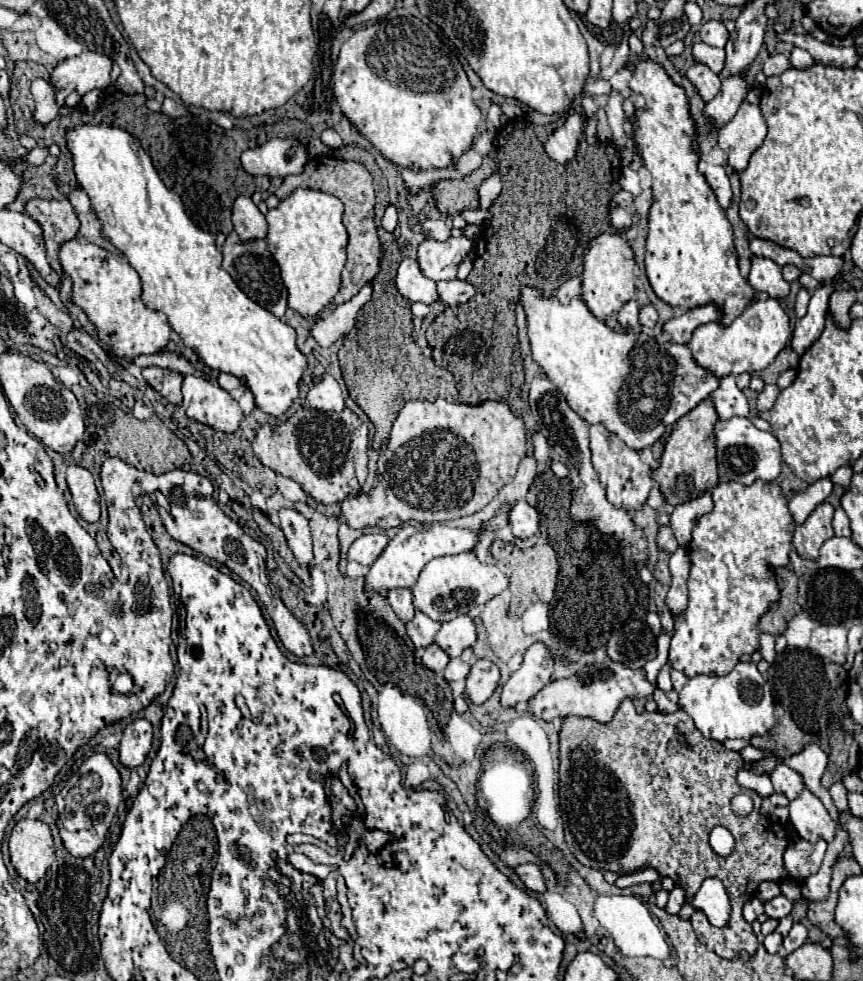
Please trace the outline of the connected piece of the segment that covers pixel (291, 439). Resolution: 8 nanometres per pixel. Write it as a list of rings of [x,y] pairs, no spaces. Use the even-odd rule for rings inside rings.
[[[299,408],[293,416],[289,416],[281,426],[269,426],[263,424],[253,440],[253,452],[273,472],[287,476],[301,484],[301,488],[315,498],[321,504],[337,504],[345,500],[349,494],[357,496],[361,492],[361,486],[367,478],[367,426],[357,420],[357,416],[345,408],[341,414],[331,416],[331,420],[325,420],[325,412],[319,412],[315,408]]]

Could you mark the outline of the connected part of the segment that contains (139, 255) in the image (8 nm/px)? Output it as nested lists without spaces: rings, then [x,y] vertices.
[[[101,124],[69,130],[67,146],[73,154],[77,182],[81,190],[89,194],[93,210],[103,222],[103,234],[125,254],[141,276],[143,304],[151,310],[161,310],[169,318],[171,328],[181,336],[183,344],[191,348],[205,366],[243,380],[243,386],[251,390],[255,398],[255,406],[265,414],[281,418],[297,402],[299,382],[307,368],[307,356],[295,344],[295,330],[253,302],[221,268],[221,252],[215,248],[215,236],[199,230],[189,220],[181,198],[163,184],[139,140],[121,128]]]

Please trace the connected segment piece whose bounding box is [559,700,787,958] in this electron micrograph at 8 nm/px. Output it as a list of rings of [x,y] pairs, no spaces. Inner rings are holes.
[[[624,700],[617,709],[613,719],[607,722],[607,724],[599,724],[599,722],[595,722],[595,720],[591,720],[591,718],[578,718],[576,716],[565,717],[565,720],[563,720],[563,728],[561,728],[561,734],[559,734],[559,746],[561,746],[561,750],[559,750],[559,754],[561,754],[561,766],[559,766],[559,772],[561,772],[561,794],[559,794],[559,796],[561,796],[561,812],[563,812],[565,832],[567,832],[567,834],[565,834],[565,842],[567,842],[569,850],[573,852],[573,856],[575,856],[581,864],[585,864],[585,866],[589,866],[589,868],[611,870],[611,872],[617,872],[617,874],[621,874],[621,876],[627,876],[627,874],[633,874],[633,872],[637,872],[637,870],[643,870],[643,868],[651,868],[651,866],[653,866],[653,868],[659,872],[659,876],[667,876],[667,878],[671,878],[677,886],[683,886],[683,890],[685,890],[685,900],[691,900],[691,896],[699,890],[699,886],[701,886],[701,882],[703,882],[705,878],[715,876],[715,878],[723,880],[723,884],[725,884],[725,888],[727,888],[727,894],[729,898],[731,898],[731,906],[733,906],[731,920],[729,920],[727,926],[723,926],[723,928],[713,928],[711,922],[707,920],[707,916],[705,916],[703,912],[695,910],[693,916],[691,916],[693,930],[695,930],[699,942],[705,944],[707,950],[715,950],[715,954],[721,956],[721,958],[737,958],[737,956],[741,956],[741,954],[753,956],[755,950],[757,950],[757,946],[759,946],[761,942],[759,942],[759,938],[755,936],[751,924],[745,922],[745,918],[743,918],[743,914],[741,914],[741,912],[743,912],[743,904],[745,904],[749,898],[755,896],[753,892],[757,892],[757,888],[759,888],[759,884],[761,884],[763,880],[779,882],[779,878],[785,878],[785,876],[787,876],[787,872],[785,872],[785,868],[783,868],[783,852],[785,852],[785,848],[787,848],[787,834],[785,834],[785,830],[783,830],[779,824],[775,824],[775,822],[771,824],[769,820],[765,820],[765,818],[759,814],[759,806],[761,806],[761,800],[763,800],[763,798],[761,798],[757,792],[753,792],[753,790],[743,790],[743,788],[737,784],[737,780],[735,780],[737,770],[739,770],[739,768],[749,768],[749,764],[743,762],[741,754],[735,752],[735,750],[727,750],[721,742],[707,740],[707,738],[695,728],[693,720],[689,718],[689,714],[687,714],[685,710],[677,710],[675,714],[661,714],[661,712],[653,712],[653,714],[641,712],[641,714],[637,714],[637,710],[635,710],[634,703],[631,702],[631,700]],[[679,734],[685,738],[685,742],[679,742]],[[739,792],[749,794],[751,800],[753,800],[753,812],[749,812],[749,816],[737,816],[737,814],[731,810],[731,800],[733,800],[733,796],[739,794]],[[715,826],[729,828],[729,832],[731,832],[733,838],[735,838],[735,848],[733,848],[733,852],[731,852],[727,858],[715,854],[713,848],[709,846],[709,834],[711,834],[711,830],[713,830]]]

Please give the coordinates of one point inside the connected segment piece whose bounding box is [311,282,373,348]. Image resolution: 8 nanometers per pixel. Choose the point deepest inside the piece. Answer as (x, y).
(326, 330)

